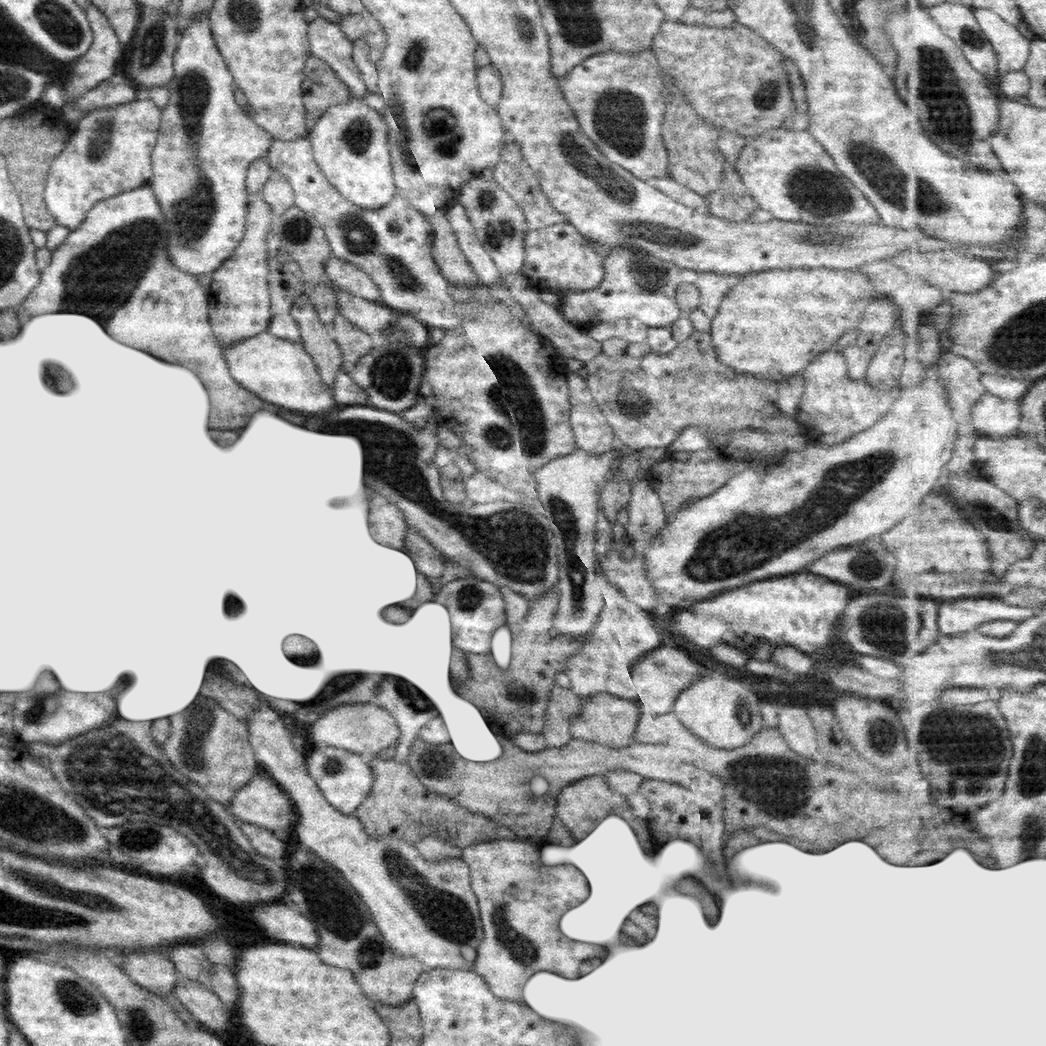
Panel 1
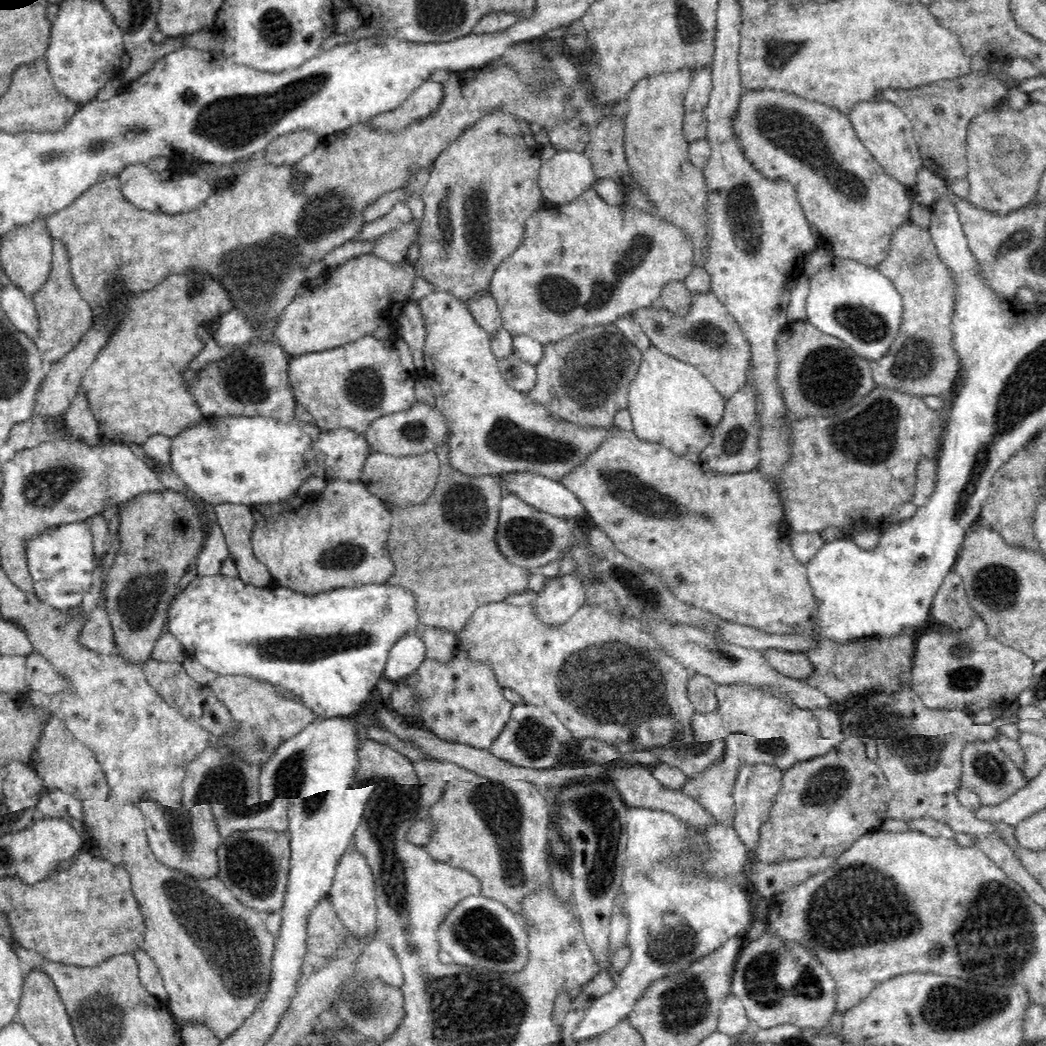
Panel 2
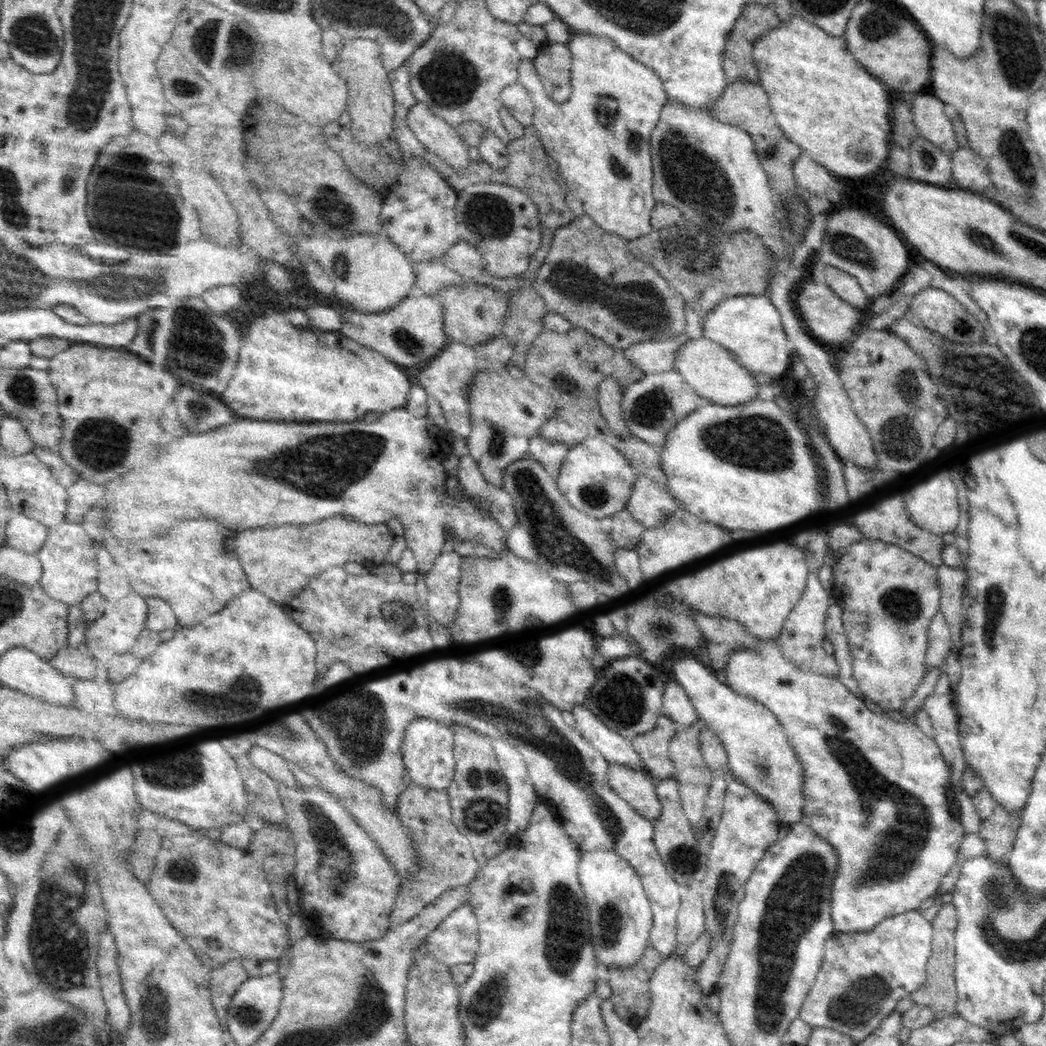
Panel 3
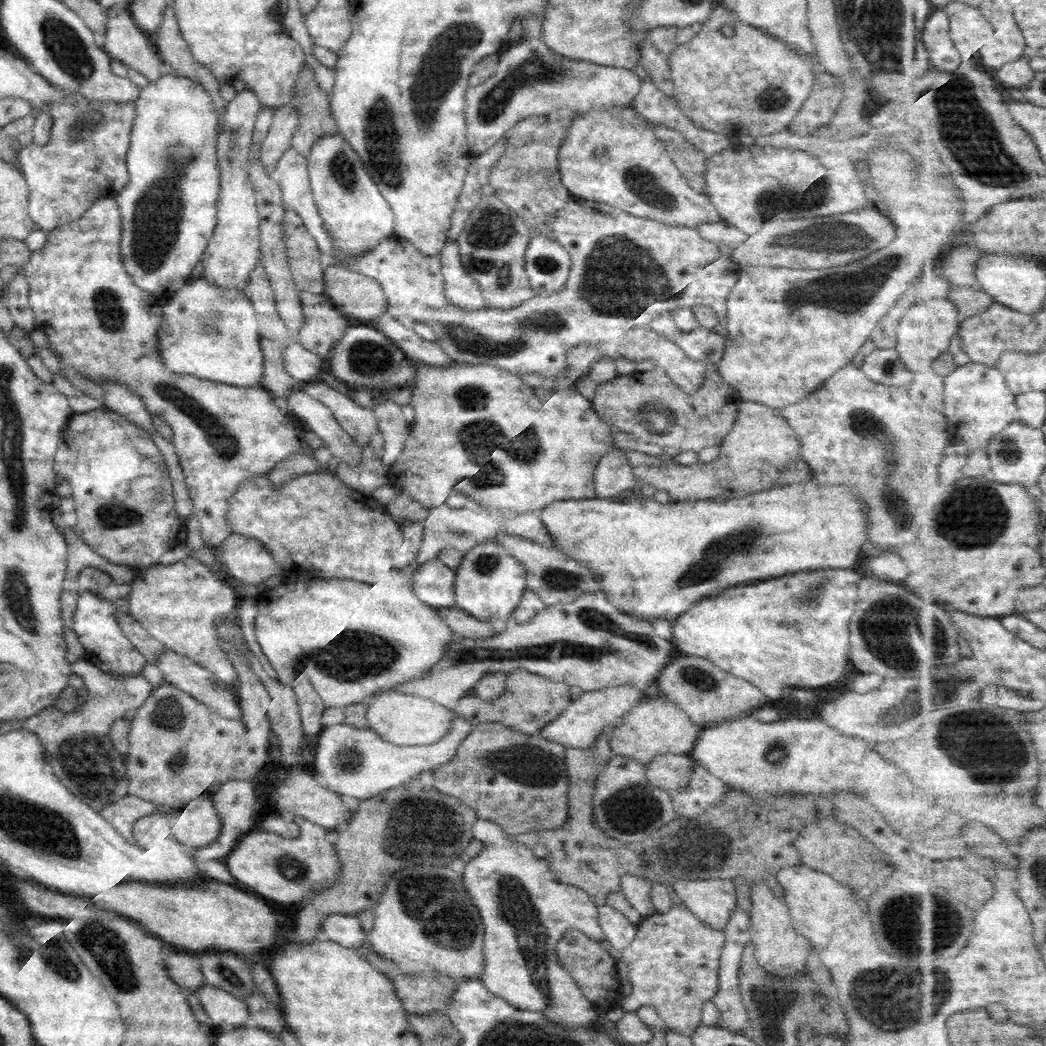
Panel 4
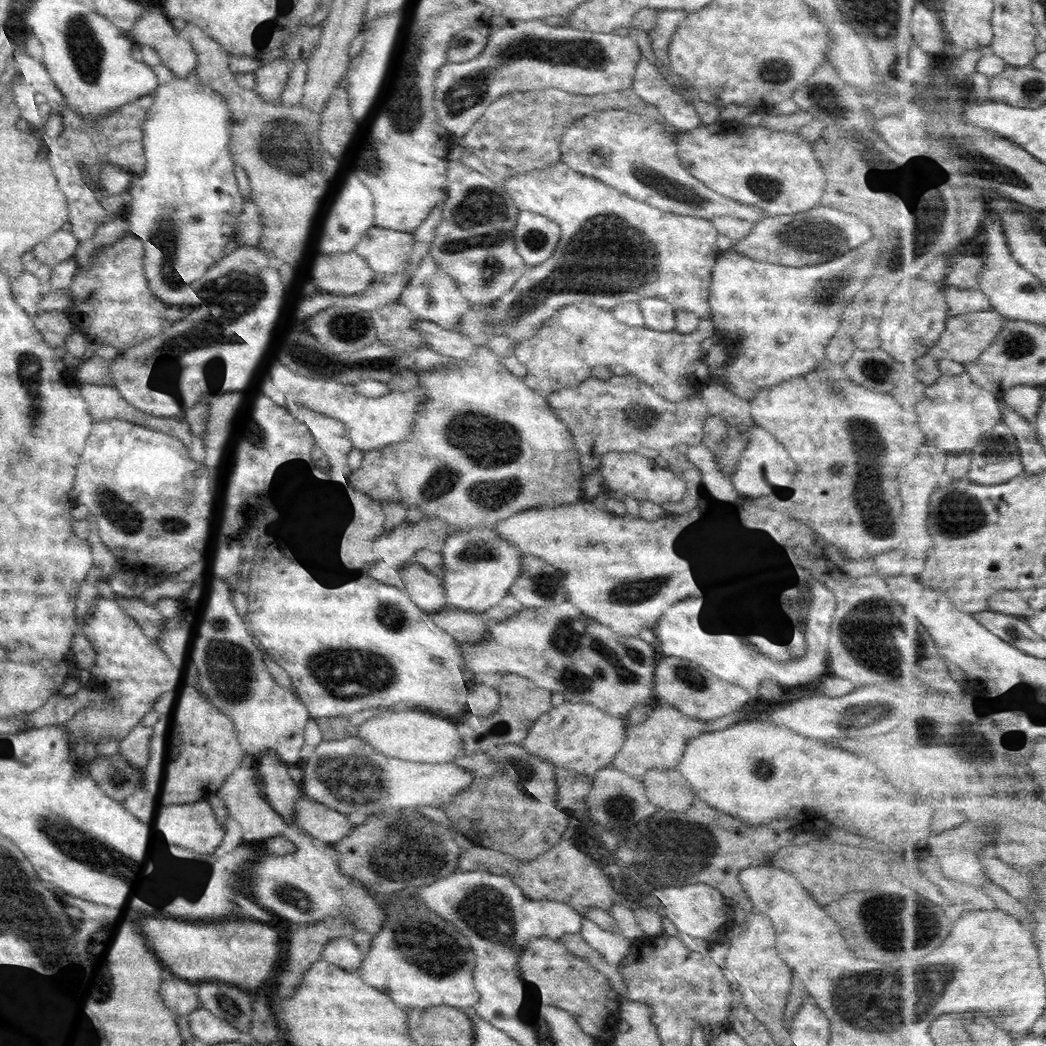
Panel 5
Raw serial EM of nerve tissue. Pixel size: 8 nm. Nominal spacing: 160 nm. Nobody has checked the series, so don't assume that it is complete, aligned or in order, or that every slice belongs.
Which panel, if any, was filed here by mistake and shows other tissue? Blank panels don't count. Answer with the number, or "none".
2

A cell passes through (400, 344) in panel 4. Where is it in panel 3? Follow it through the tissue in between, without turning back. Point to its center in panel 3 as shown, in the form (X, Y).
(614, 748)

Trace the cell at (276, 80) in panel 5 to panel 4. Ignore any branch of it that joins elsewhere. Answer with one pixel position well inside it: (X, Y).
(233, 253)

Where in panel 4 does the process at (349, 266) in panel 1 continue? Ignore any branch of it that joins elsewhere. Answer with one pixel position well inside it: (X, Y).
(352, 294)

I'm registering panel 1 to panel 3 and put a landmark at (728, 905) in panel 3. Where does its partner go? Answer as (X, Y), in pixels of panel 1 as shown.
(247, 197)

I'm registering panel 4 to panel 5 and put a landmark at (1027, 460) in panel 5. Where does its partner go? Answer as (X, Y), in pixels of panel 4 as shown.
(1044, 460)

